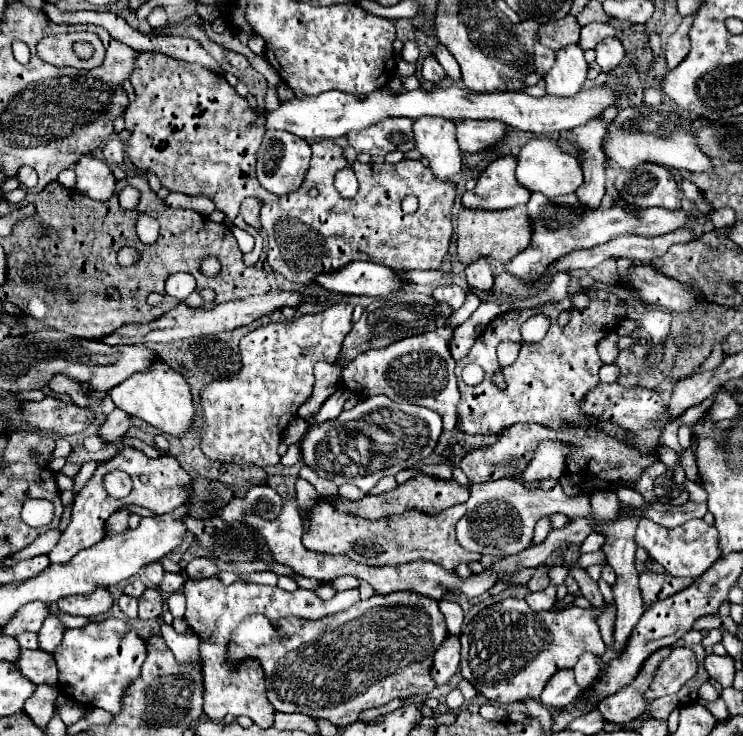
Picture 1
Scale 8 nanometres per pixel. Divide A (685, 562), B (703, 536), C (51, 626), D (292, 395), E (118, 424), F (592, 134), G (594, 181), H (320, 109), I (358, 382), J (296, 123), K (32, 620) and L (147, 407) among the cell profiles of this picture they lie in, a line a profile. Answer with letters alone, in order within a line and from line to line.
A B
C
D
E
F G
H J
I
K
L

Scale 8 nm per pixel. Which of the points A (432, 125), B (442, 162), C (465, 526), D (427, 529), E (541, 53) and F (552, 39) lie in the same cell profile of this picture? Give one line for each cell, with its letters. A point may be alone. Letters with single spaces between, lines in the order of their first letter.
A B
C
D
E
F

